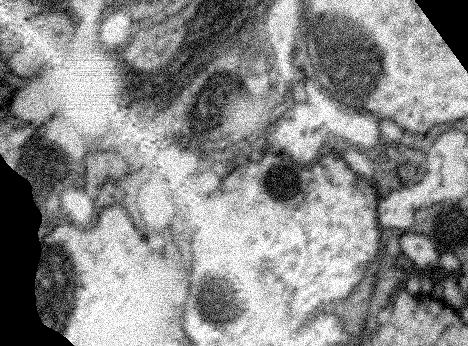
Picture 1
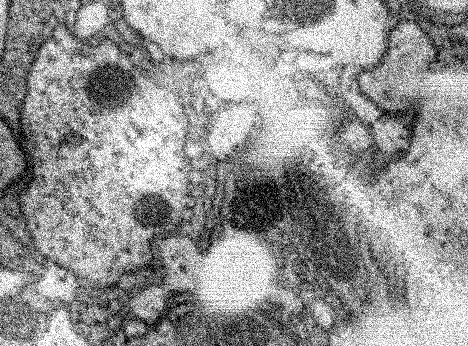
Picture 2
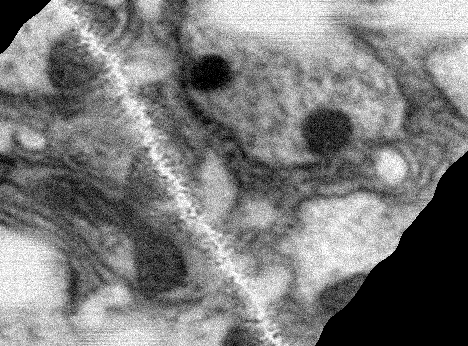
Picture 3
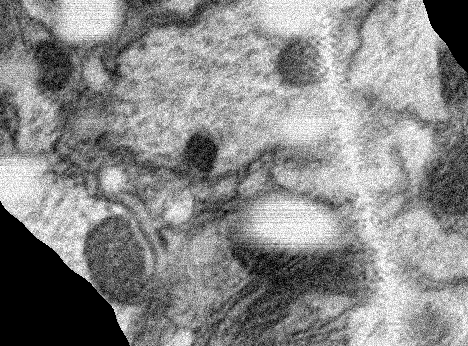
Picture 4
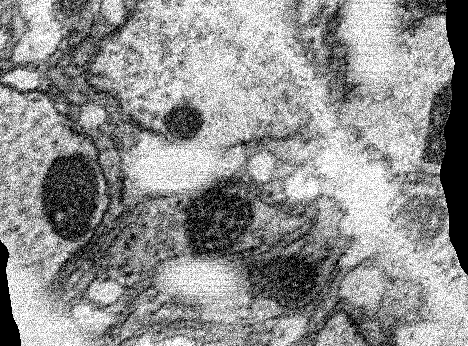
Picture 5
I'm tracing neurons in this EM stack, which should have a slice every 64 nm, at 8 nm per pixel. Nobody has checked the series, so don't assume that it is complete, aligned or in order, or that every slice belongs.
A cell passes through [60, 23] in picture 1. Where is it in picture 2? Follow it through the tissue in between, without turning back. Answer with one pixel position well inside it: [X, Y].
[393, 84]

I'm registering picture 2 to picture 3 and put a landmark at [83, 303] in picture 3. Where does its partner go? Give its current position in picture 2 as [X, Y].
[385, 148]

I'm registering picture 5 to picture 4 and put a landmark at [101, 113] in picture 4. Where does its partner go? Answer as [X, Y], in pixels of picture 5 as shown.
[106, 51]

